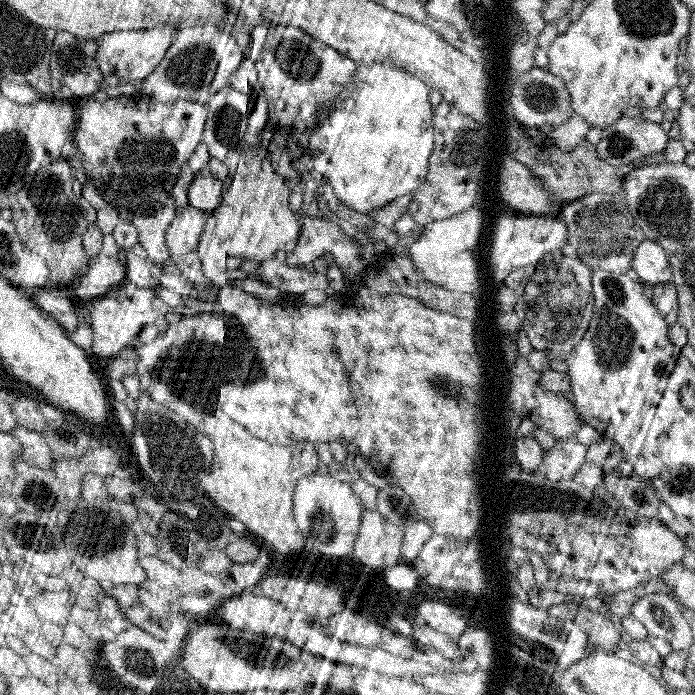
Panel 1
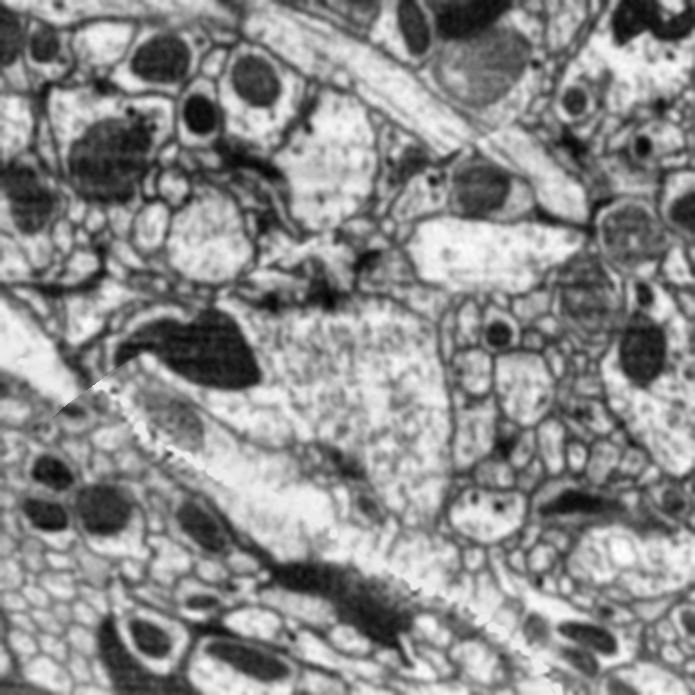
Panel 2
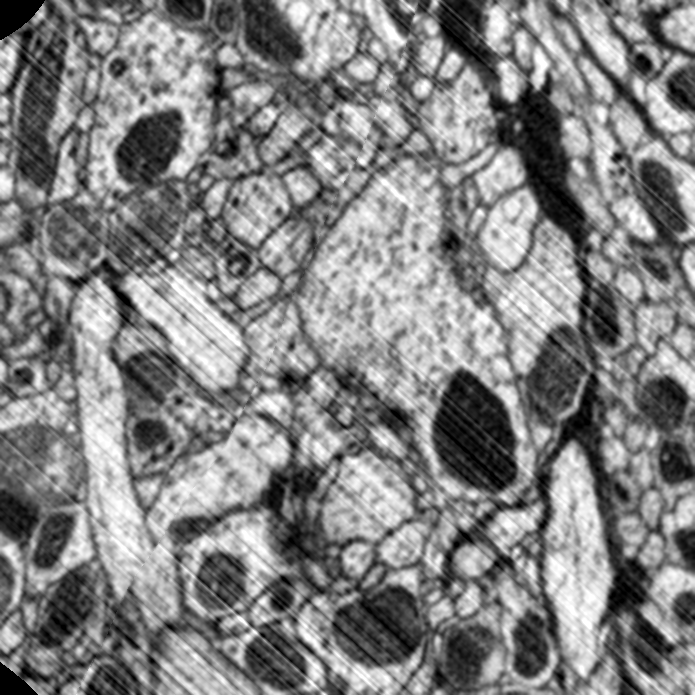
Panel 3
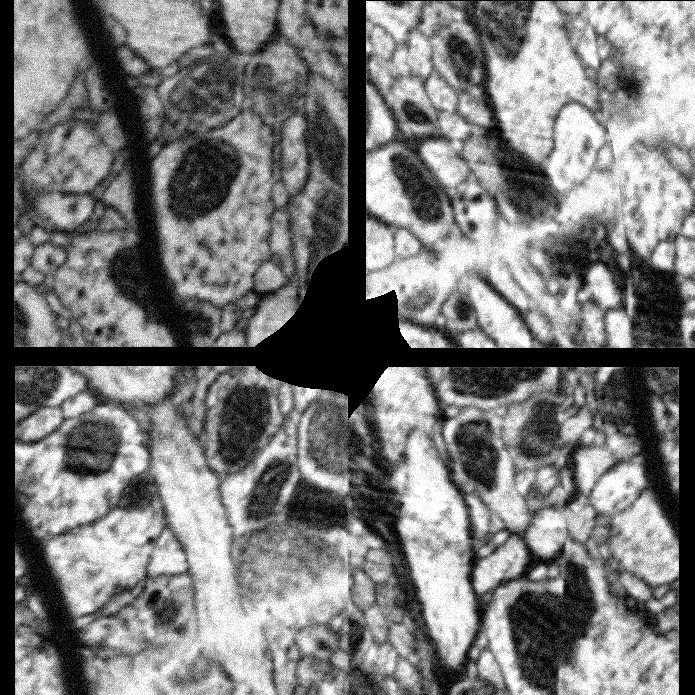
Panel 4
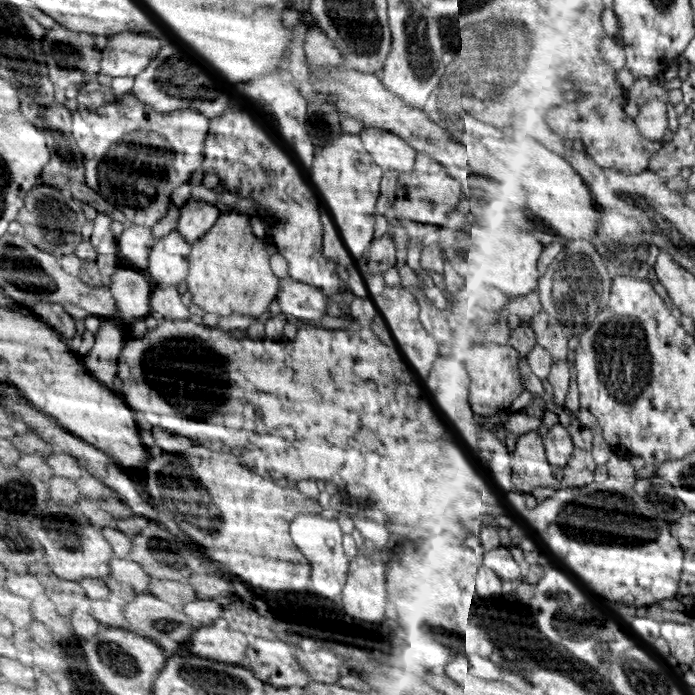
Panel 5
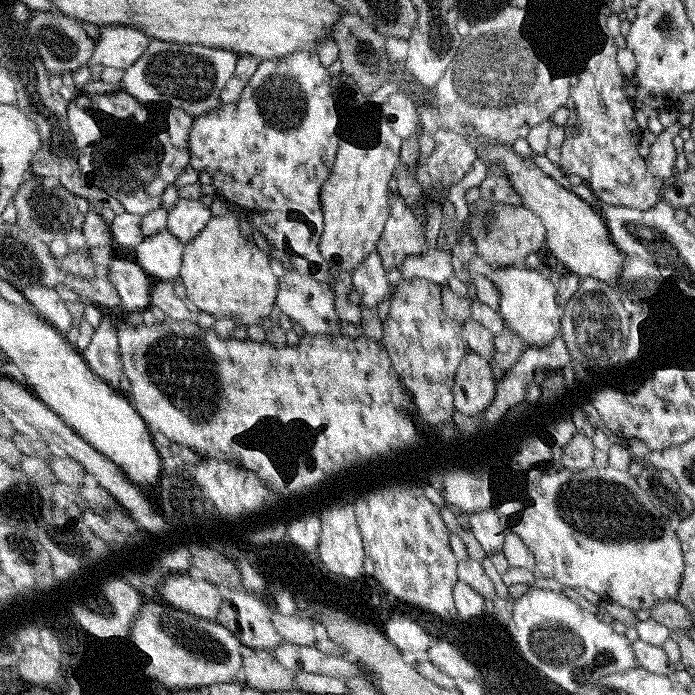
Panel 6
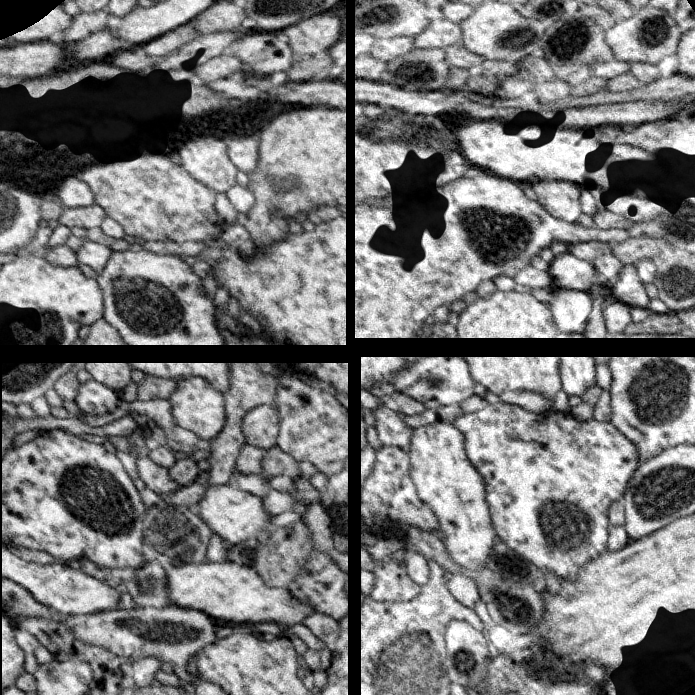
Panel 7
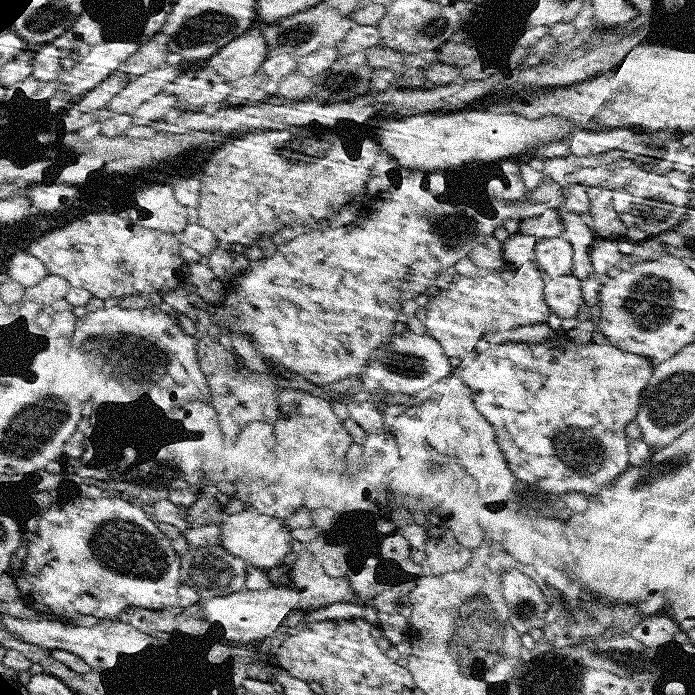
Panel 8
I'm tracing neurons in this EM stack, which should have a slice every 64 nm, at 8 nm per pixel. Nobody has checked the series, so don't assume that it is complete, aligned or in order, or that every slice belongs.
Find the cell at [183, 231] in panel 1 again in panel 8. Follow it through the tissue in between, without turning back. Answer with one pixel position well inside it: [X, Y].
[552, 257]

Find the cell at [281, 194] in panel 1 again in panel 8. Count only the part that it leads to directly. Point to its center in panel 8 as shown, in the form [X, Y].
[472, 318]

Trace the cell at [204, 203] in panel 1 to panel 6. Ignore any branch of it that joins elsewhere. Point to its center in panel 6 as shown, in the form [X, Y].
[188, 218]

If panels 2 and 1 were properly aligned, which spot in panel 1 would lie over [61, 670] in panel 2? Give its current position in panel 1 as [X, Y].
[44, 691]

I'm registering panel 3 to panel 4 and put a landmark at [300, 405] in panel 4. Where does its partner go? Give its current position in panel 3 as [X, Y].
[15, 622]

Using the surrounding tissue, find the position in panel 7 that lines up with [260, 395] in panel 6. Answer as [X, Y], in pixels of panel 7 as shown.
[427, 265]

